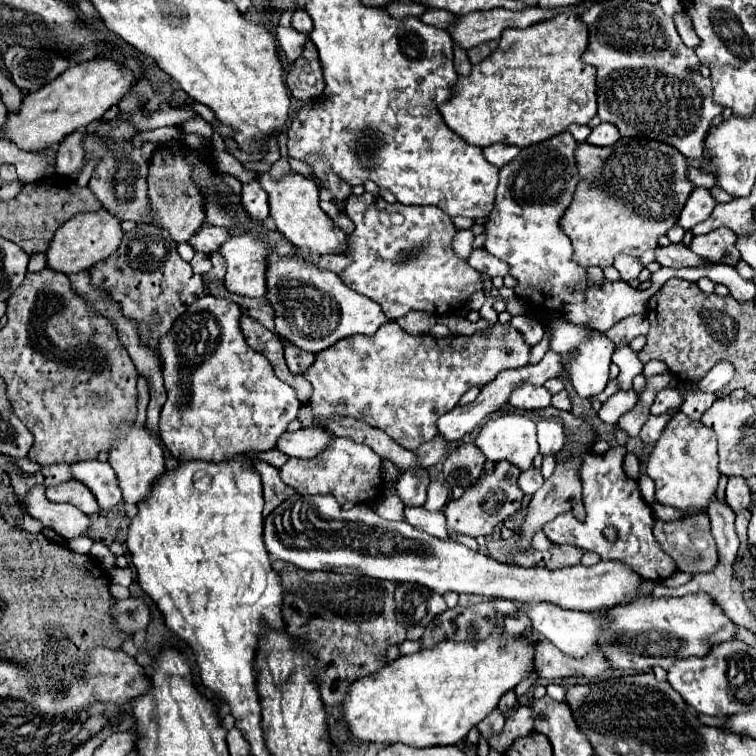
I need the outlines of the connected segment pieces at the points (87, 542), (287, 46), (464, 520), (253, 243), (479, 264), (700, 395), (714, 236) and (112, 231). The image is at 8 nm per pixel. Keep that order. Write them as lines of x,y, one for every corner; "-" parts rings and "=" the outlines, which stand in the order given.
80,536
67,541
67,546
73,552
89,554
93,541
87,536
=
277,26
275,34
277,34
277,42
279,42
281,50
287,56
287,62
295,62
303,52
307,36
297,32
297,30
293,30
293,28
283,28
283,26
=
497,462
491,474
481,476
479,482
467,488
459,500
451,500
445,506
443,512
447,516
447,530
455,534
465,534
471,538
489,536
499,522
505,522
507,518
511,518
521,510
521,500
525,494
517,484
519,474
521,470
515,468
511,462
=
255,224
249,232
241,234
241,236
233,236
229,242
221,244
219,250
225,260
227,260
227,274
225,274
225,288
233,294
241,294
241,296
263,296
267,292
267,282
265,282
265,274
267,274
267,260
269,254
275,252
281,258
293,258
299,254
299,250
275,228
267,228
265,224
=
475,248
469,256
469,264
473,268
477,268
479,272
487,274
487,276
507,276
509,274
509,264
499,260
499,258
493,258
485,248
=
689,390
687,394
685,394
685,400
683,400
683,404
681,404
681,410
689,416
689,418
693,418
693,420
699,420
701,416
703,416
703,412
715,402
715,394
713,392
703,392
703,390
=
717,228
703,236
695,236
691,240
691,250
711,262
725,262
735,266
739,262
739,254
735,250
737,236
729,228
=
101,206
101,210
95,210
95,212
81,212
71,220
67,220
55,232
53,242
47,250
47,268
63,274
75,274
75,272
87,270
99,260
105,260
109,254
113,254
119,248
121,238
123,238
121,220
105,206

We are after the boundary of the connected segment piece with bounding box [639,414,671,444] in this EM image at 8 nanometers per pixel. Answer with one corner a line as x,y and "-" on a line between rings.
651,414
651,416
645,420
645,424
643,424
641,432
639,432
639,438
641,438
643,442
647,442
647,444
655,442
655,440
661,436
661,430
665,428
665,424
667,424
669,418
671,418
671,414
663,414
663,416
653,416
653,414

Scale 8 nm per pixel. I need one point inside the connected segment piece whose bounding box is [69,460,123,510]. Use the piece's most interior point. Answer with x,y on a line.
99,477

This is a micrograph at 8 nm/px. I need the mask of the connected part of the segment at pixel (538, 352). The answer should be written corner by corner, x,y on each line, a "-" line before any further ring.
545,334
545,338
537,346
531,348
531,360
529,360
529,364
537,364
545,356
547,350
549,350
549,336

